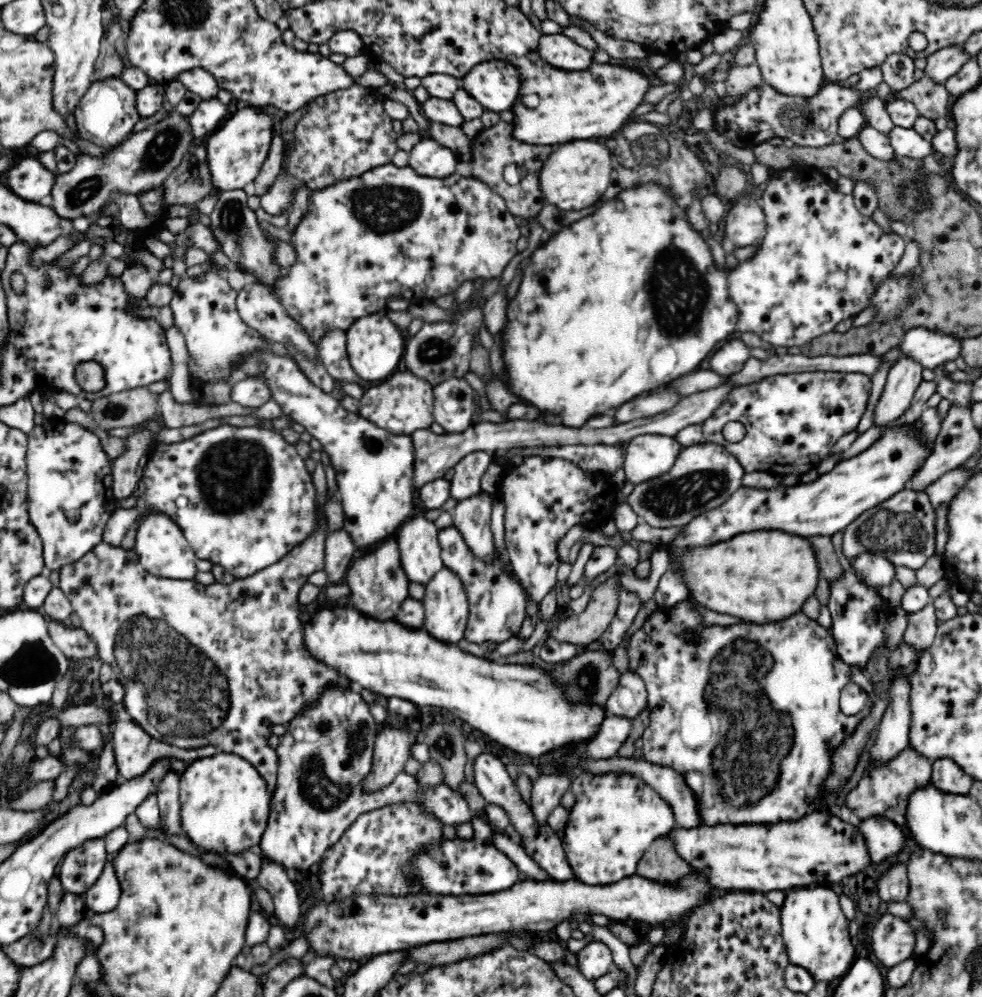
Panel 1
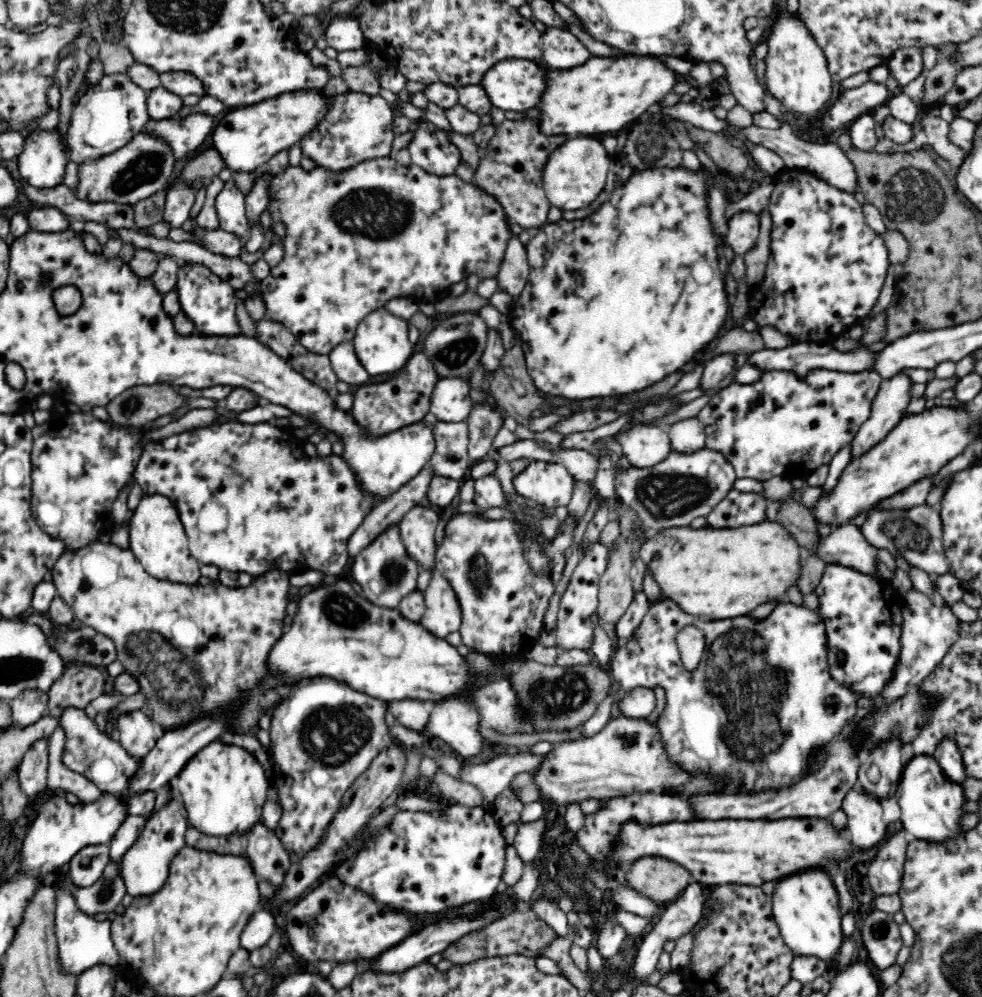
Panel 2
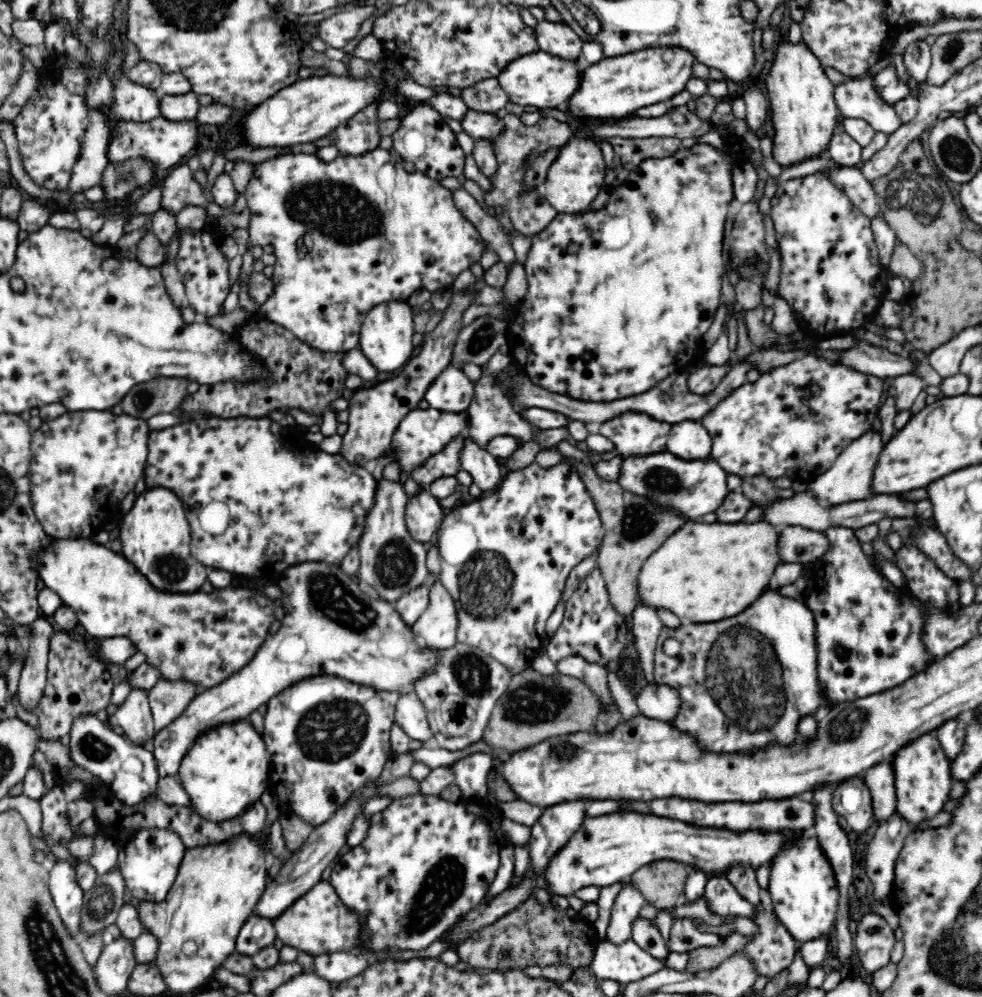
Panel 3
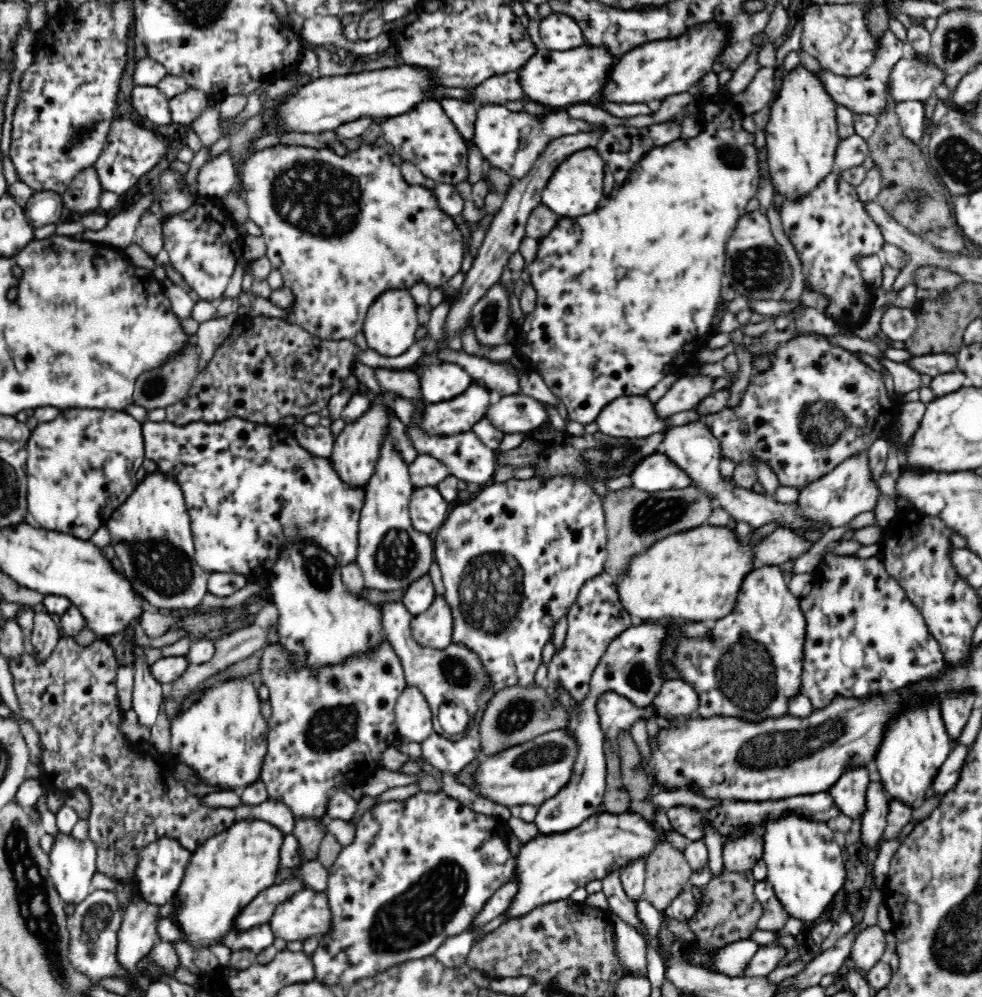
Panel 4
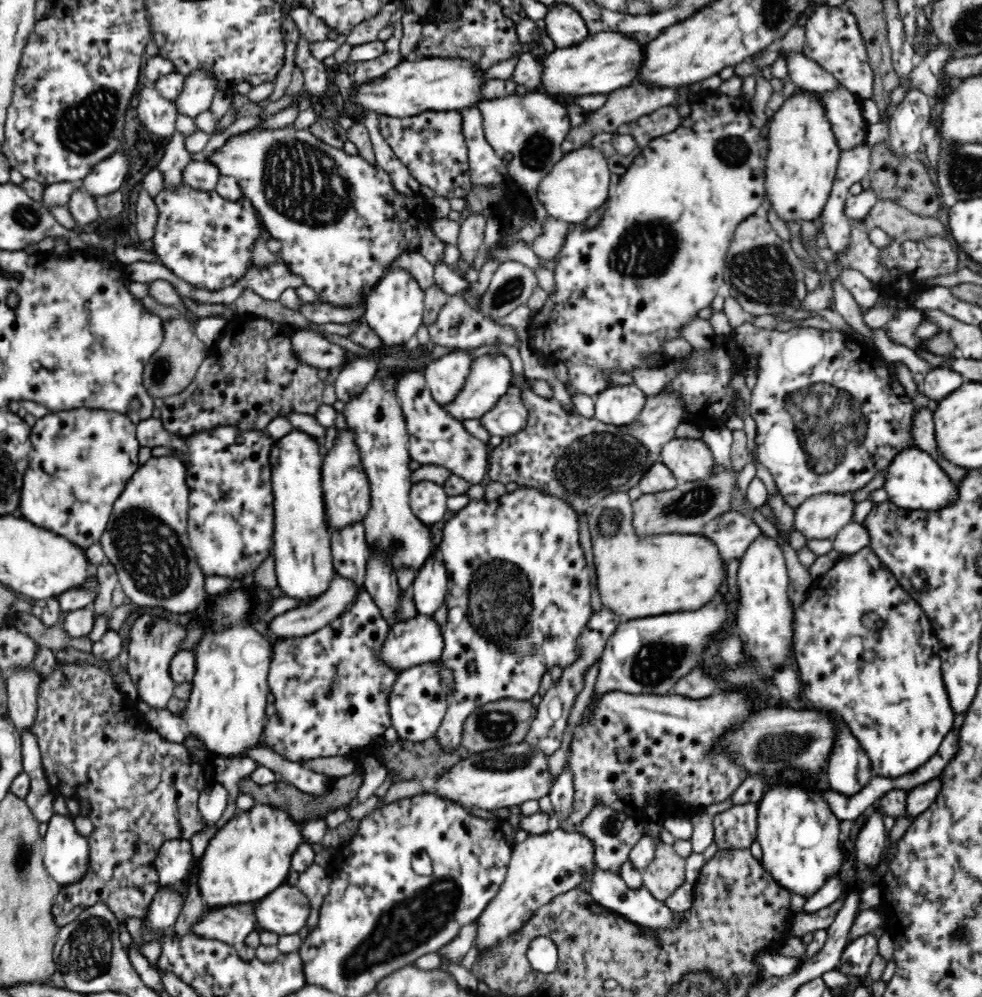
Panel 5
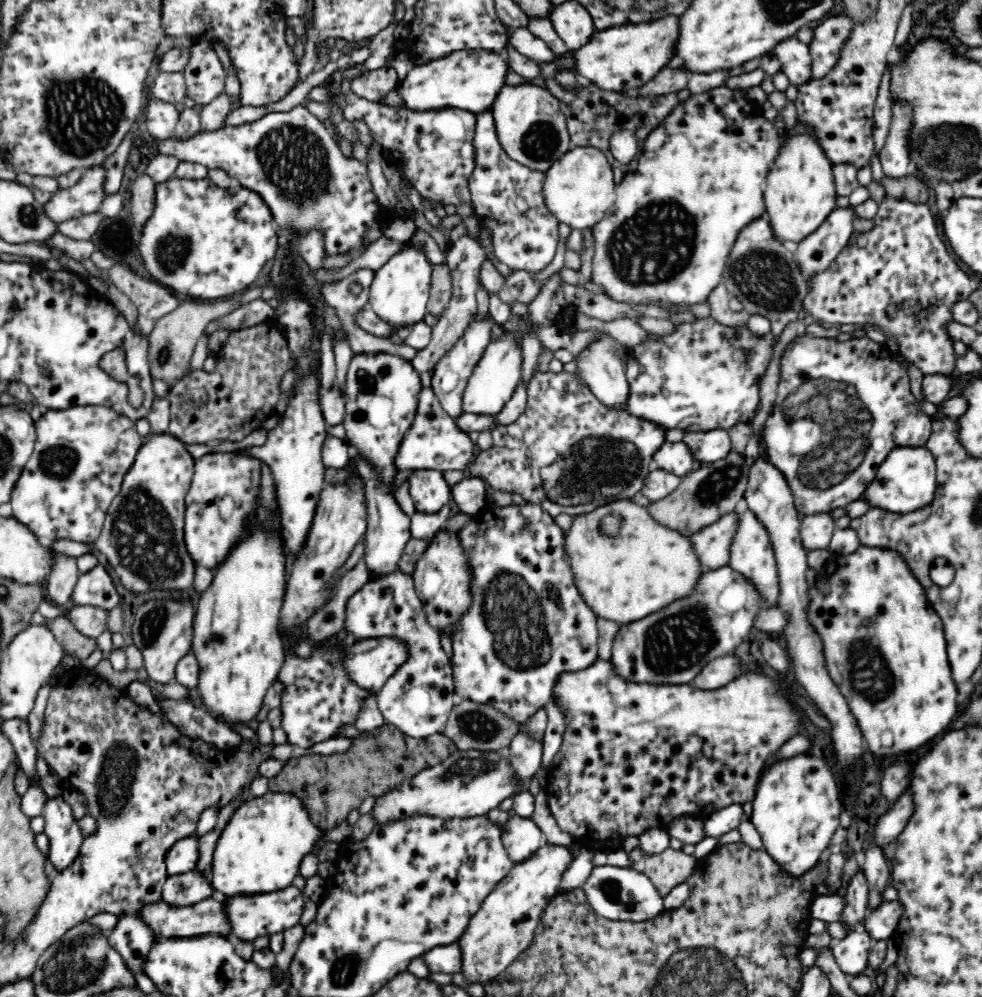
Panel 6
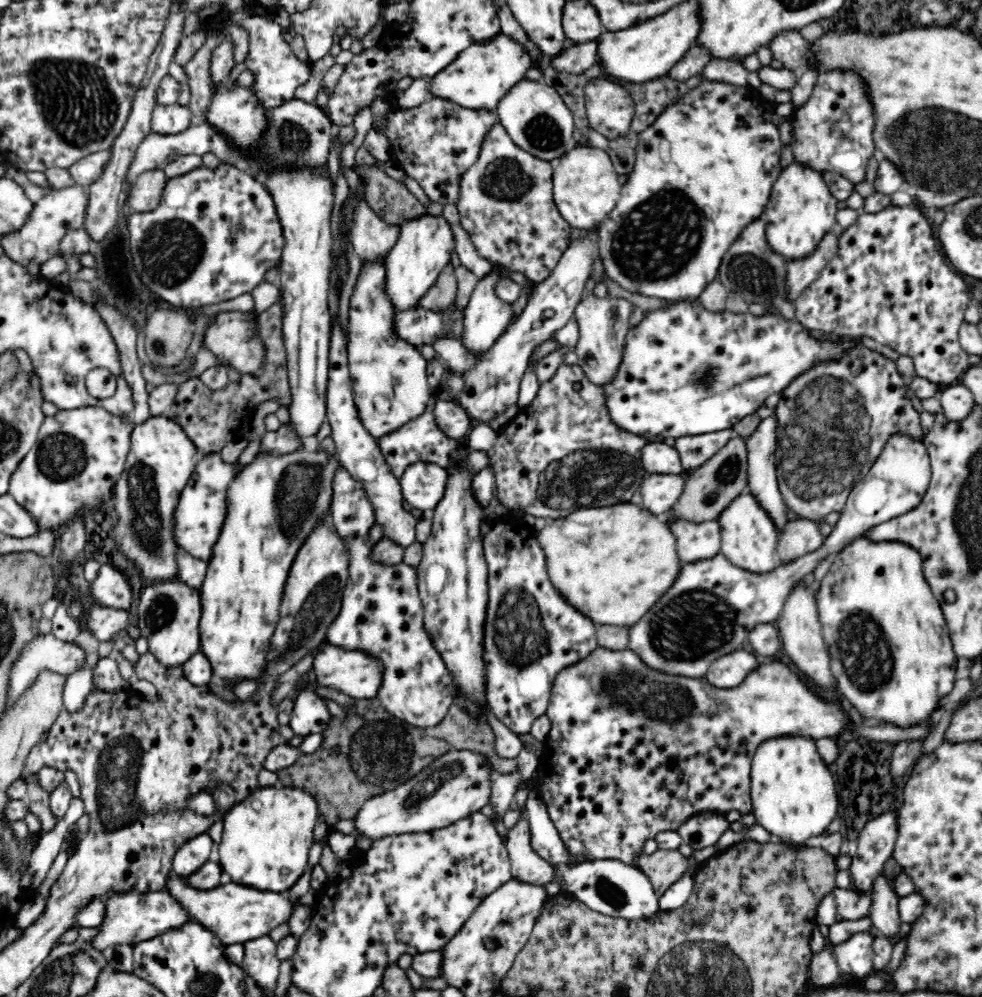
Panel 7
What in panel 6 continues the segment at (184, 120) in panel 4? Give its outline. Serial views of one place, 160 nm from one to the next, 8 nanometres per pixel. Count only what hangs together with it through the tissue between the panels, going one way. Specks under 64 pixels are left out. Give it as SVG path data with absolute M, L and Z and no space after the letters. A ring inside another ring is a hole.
M200 42L193 44L187 66L183 71L186 96L191 98L198 106L208 106L218 96L225 92L227 73L214 48Z

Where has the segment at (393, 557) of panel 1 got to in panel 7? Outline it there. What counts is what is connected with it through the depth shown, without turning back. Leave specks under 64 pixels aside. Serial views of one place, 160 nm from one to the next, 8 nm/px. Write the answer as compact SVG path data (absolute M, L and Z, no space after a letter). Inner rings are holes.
M376 261L371 266L361 269L350 299L347 357L358 416L366 431L378 440L389 432L398 430L412 419L419 417L431 404L430 401L433 397L426 376L426 359L420 355L415 345L398 337L396 331L394 331L394 307L392 307L392 303L390 303L390 299L386 297L386 291L384 291L384 286L386 286L384 261Z

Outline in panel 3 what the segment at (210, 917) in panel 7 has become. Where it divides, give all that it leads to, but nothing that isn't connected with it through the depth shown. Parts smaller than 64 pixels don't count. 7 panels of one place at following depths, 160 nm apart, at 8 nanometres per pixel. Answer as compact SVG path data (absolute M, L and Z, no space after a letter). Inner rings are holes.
M329 880L320 881L304 896L296 899L296 902L277 916L273 923L277 938L286 946L292 946L314 958L321 954L361 950L363 947L359 914L341 901Z

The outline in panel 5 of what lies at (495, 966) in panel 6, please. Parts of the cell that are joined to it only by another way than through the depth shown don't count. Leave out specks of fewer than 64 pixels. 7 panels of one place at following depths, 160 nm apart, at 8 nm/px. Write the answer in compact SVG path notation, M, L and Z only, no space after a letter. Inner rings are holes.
M554 825L544 834L529 834L528 838L514 844L505 882L477 918L475 943L479 952L496 946L502 938L520 930L541 906L556 896L592 880L595 870L594 843L577 830L562 830Z

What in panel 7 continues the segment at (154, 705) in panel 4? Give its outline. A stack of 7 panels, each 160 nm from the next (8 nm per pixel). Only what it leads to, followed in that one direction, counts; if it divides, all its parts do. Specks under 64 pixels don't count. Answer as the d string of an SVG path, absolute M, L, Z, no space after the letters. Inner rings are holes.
M178 580L159 582L144 590L138 605L139 636L146 638L148 653L165 668L182 667L194 654L200 652L200 598L198 590Z

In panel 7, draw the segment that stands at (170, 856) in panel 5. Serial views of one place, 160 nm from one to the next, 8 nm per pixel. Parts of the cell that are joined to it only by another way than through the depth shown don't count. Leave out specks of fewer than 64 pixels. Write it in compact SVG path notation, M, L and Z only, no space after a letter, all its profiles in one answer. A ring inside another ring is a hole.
M202 833L187 840L176 850L172 860L174 872L179 876L188 876L196 872L205 862L214 848L214 841L208 833Z

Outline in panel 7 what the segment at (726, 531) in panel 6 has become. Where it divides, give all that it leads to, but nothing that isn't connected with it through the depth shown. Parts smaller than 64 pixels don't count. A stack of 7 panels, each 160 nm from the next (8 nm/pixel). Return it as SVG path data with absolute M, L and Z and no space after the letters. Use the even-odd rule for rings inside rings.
M718 520L704 523L670 523L676 537L678 557L685 564L710 560L721 553L722 529Z

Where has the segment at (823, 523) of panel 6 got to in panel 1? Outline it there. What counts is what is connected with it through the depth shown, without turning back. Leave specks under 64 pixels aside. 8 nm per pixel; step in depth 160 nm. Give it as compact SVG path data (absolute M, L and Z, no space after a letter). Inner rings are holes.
M902 354L888 374L880 400L875 408L874 422L878 426L900 418L910 406L923 366L915 358Z

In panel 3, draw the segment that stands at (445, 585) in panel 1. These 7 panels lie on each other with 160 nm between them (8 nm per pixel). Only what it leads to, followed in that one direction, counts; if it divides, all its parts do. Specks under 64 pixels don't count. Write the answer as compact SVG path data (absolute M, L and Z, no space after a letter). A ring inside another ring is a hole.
M439 579L429 589L426 610L411 627L423 643L436 651L450 648L457 642L459 618L456 605Z

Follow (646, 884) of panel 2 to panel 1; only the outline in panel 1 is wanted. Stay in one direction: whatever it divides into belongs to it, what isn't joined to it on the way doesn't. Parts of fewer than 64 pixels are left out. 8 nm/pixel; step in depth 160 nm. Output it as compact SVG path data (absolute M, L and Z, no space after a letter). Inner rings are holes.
M671 834L655 838L638 863L636 872L644 878L674 884L691 872L691 865L676 852Z

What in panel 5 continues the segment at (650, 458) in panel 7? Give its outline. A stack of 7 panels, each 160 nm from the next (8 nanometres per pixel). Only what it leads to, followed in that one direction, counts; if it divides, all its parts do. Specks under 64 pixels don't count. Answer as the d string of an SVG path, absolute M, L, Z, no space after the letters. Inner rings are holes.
M674 437L663 446L660 461L682 483L709 479L718 469L713 450L702 438Z

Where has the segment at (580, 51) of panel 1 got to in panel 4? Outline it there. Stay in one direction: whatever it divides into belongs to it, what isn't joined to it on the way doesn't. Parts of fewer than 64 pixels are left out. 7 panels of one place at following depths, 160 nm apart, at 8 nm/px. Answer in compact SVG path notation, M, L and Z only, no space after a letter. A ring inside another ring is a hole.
M553 12L539 20L538 33L544 49L550 51L574 50L585 44L578 23L560 13Z

